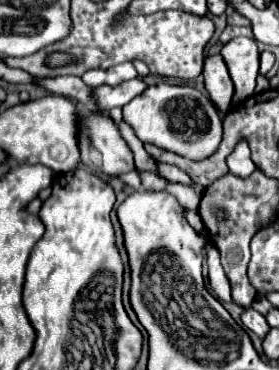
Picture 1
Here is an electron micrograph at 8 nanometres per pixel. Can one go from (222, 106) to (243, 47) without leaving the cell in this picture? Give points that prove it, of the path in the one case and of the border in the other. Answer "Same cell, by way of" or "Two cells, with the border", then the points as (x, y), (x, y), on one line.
Two cells, with the border (220, 54), (227, 65), (227, 70), (234, 84), (233, 107)

